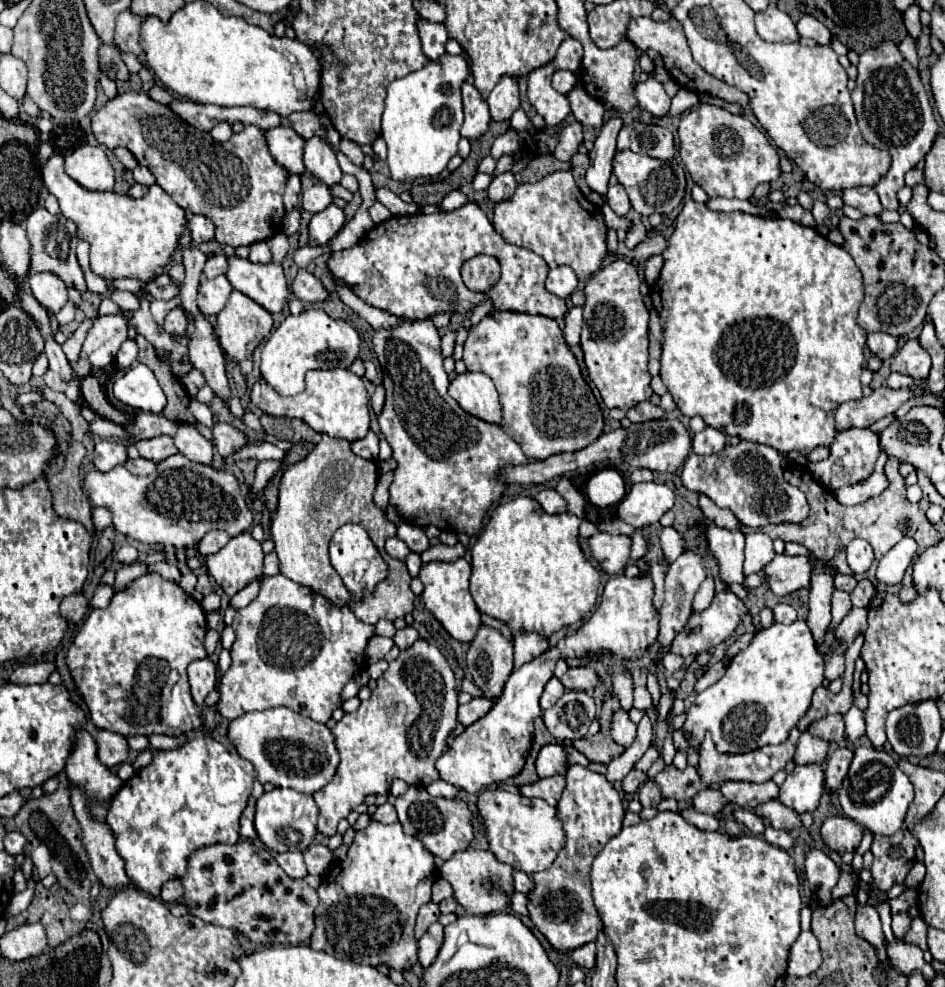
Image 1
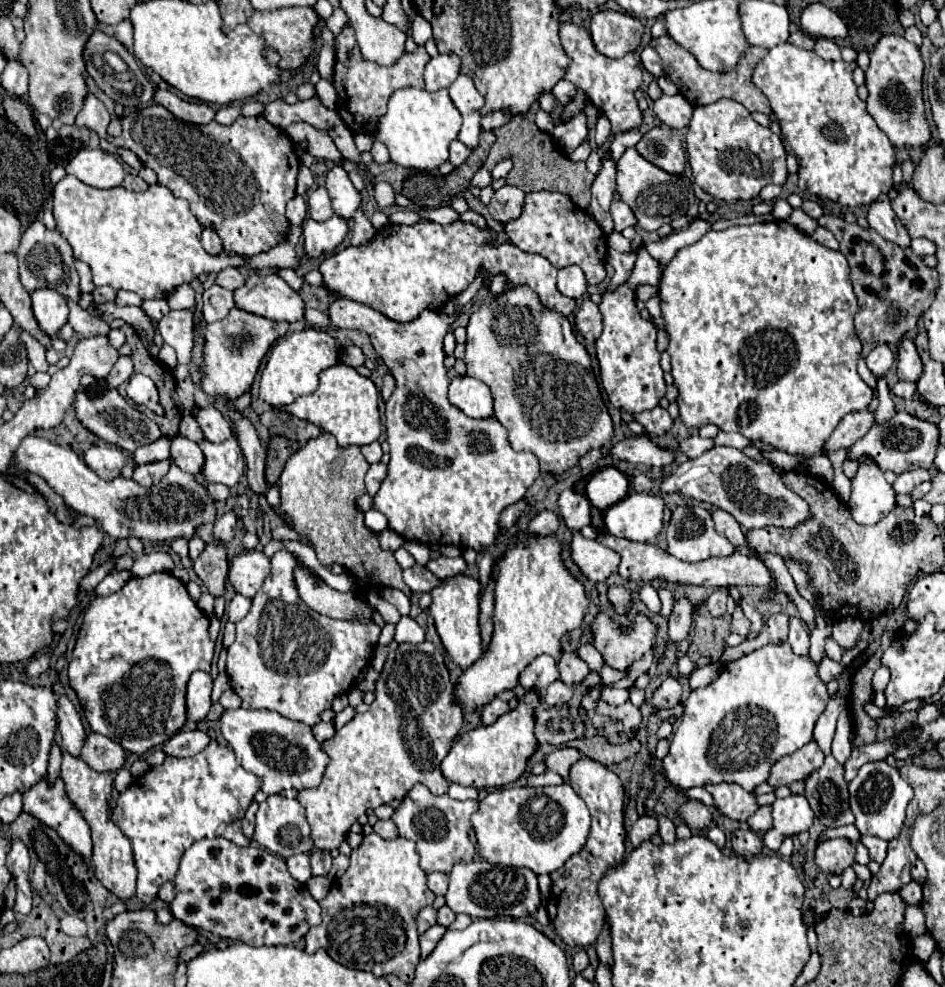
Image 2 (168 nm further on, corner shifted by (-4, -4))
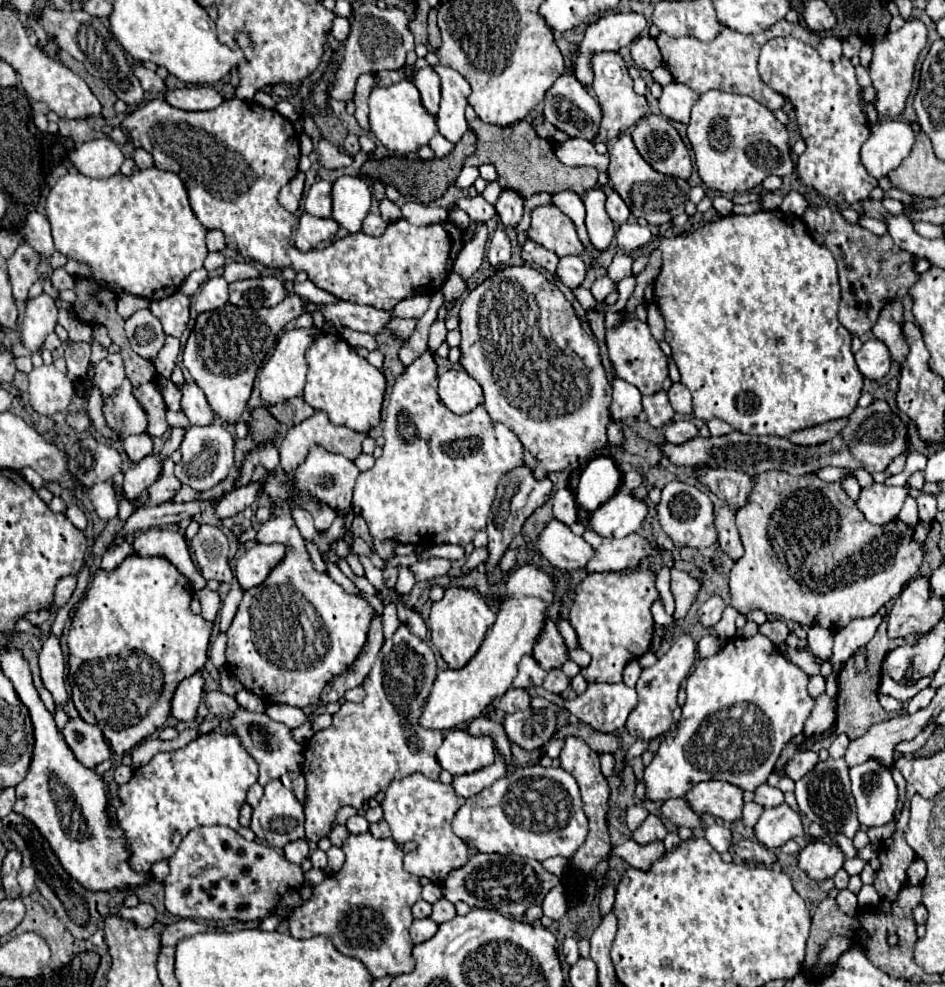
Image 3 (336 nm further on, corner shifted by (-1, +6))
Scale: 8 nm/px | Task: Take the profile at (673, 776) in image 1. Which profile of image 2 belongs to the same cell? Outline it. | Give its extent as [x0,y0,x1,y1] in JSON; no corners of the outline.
[706,785,758,821]

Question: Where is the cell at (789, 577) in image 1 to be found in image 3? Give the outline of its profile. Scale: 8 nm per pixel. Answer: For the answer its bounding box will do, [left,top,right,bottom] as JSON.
[583,529,663,573]

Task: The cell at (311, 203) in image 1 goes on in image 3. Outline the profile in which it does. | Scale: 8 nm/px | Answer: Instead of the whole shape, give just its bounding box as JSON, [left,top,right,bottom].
[305,181,331,217]

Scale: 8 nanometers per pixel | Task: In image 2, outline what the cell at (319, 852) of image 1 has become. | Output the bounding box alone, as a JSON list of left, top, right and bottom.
[310,851,332,875]

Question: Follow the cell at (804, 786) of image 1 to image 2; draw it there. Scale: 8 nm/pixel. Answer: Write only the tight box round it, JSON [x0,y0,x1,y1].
[764,795,814,851]

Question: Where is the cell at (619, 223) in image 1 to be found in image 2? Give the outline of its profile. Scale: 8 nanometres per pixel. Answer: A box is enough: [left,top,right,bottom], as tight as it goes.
[596,245,666,413]

